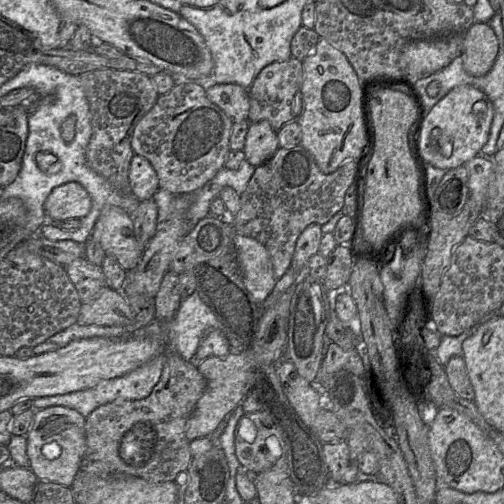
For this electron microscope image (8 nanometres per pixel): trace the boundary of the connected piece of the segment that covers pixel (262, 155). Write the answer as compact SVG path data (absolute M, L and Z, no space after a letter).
M268 121L249 124L243 152L245 159L254 167L269 161L279 149L277 132Z

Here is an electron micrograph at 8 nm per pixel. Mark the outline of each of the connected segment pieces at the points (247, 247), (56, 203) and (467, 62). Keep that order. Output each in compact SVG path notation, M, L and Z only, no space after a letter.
M236 232L232 242L237 251L245 287L255 303L261 304L277 282L268 251L257 240Z
M77 182L55 187L44 203L48 221L81 219L91 210L92 201L88 192Z
M475 21L464 33L461 57L463 67L472 76L486 75L492 68L498 54L498 39L488 23Z

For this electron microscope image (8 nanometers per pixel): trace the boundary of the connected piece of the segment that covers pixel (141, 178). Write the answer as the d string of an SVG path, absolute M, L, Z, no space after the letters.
M134 154L129 167L129 182L133 196L139 201L148 200L157 192L158 178L151 163Z

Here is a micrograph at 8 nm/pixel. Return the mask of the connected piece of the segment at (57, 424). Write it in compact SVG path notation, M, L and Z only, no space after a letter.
M50 406L35 410L31 428L26 435L28 467L39 481L71 487L86 452L86 418L75 409Z

